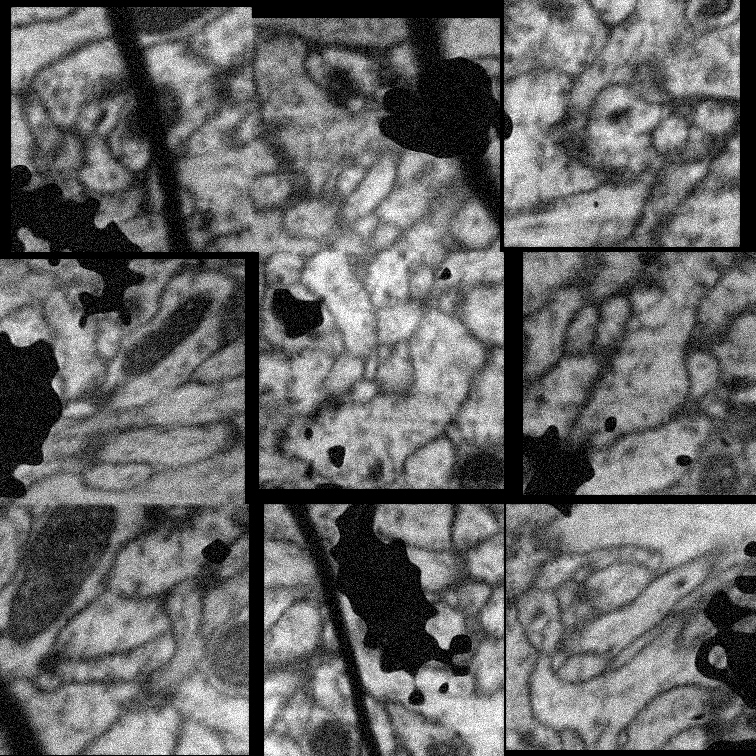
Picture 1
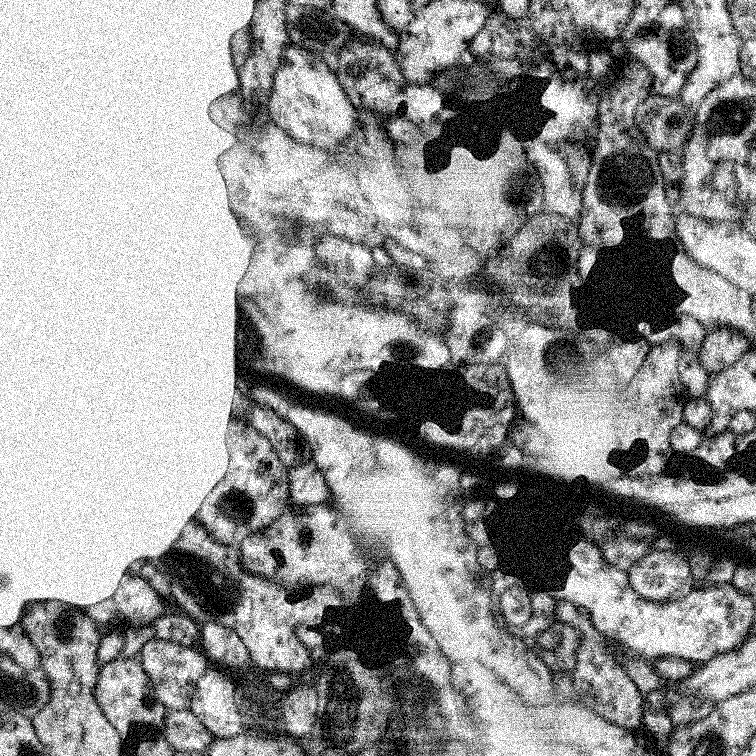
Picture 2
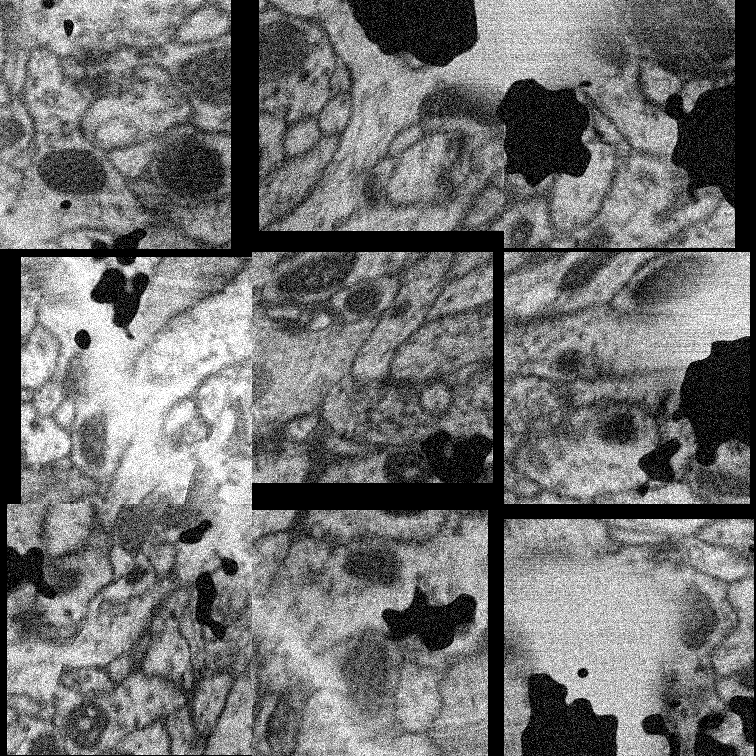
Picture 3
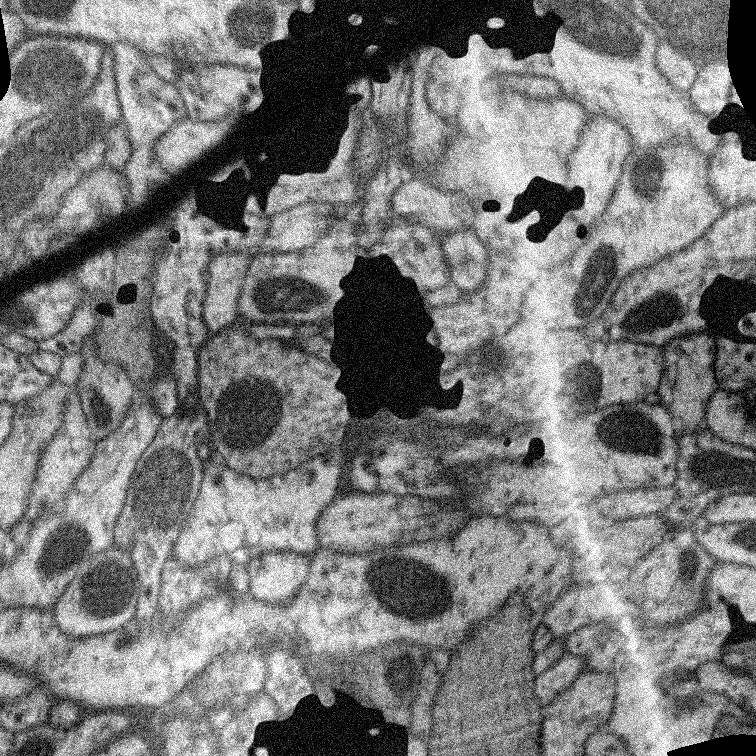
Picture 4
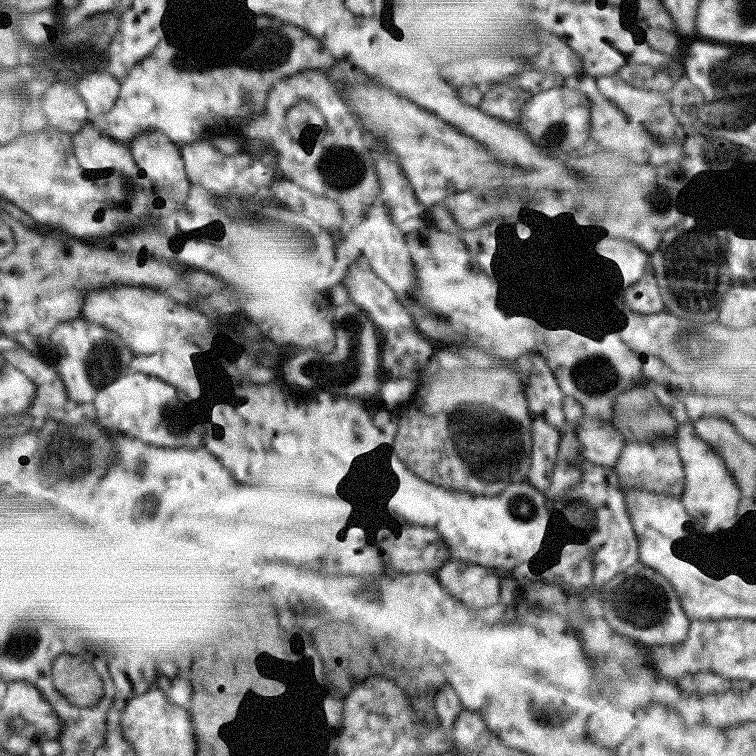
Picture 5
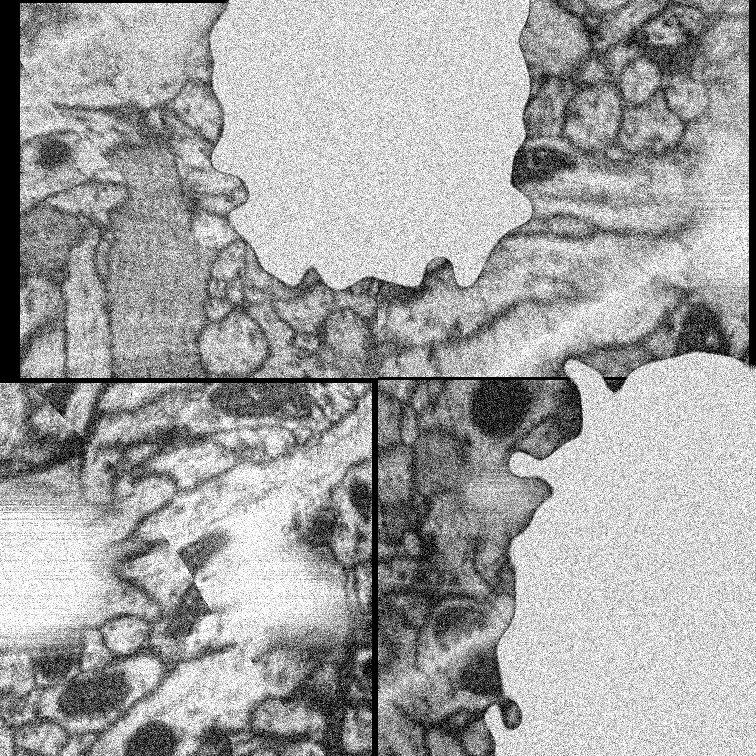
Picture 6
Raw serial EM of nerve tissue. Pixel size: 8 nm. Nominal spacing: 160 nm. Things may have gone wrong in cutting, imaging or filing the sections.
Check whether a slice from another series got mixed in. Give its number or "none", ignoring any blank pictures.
none

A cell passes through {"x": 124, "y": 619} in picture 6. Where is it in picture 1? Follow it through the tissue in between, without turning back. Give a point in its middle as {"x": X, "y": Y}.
{"x": 435, "y": 465}

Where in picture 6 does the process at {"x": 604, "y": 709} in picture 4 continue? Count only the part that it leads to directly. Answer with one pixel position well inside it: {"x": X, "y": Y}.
{"x": 235, "y": 348}

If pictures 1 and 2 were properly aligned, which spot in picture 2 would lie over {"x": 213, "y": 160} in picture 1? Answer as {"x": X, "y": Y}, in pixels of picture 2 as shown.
{"x": 284, "y": 193}

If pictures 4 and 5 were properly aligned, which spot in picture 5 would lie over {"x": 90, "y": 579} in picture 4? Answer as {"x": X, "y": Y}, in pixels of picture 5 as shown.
{"x": 654, "y": 593}

